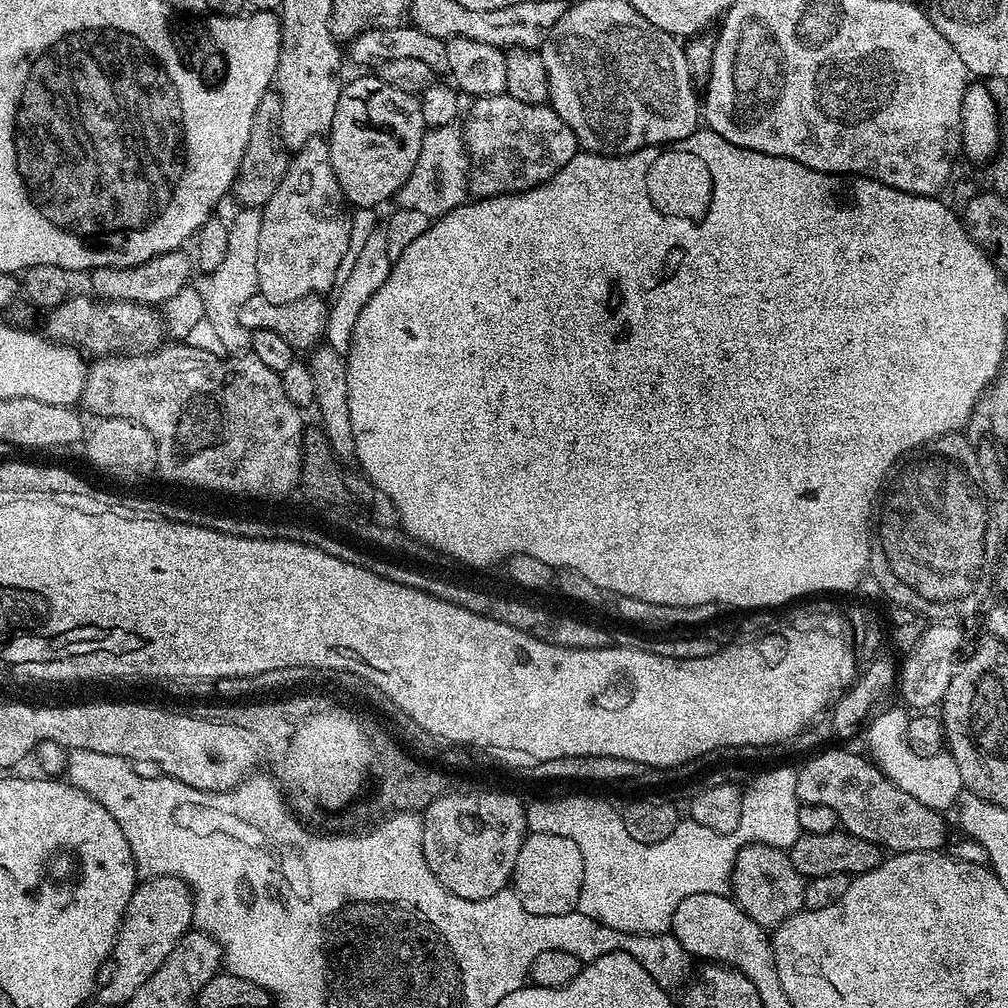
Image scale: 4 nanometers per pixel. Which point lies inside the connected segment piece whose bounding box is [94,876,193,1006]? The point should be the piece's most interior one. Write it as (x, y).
(159, 914)

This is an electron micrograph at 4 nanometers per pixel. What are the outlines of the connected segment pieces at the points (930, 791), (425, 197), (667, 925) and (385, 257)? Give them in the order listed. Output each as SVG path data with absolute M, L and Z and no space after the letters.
M900 707L901 709L887 708L877 711L866 725L868 744L872 747L873 752L871 755L878 761L880 771L894 786L898 786L902 790L906 790L906 794L918 798L918 802L922 802L922 806L930 806L939 813L943 813L944 808L951 809L960 793L965 791L962 774L958 770L958 762L954 762L954 758L947 751L933 756L923 756L915 752L908 744L909 713L903 707Z
M452 126L428 128L422 138L422 150L418 150L418 162L414 162L414 170L410 170L410 178L406 178L406 182L397 190L395 203L406 210L418 210L429 218L439 218L468 199L468 149L464 146L463 135Z
M795 767L772 768L769 772L762 773L748 789L745 787L742 792L744 813L733 832L719 832L695 822L681 822L674 826L674 834L670 834L670 838L662 838L662 842L653 844L634 842L634 838L630 838L630 830L626 830L623 815L592 796L556 796L553 800L536 800L525 807L524 813L529 833L562 834L578 842L578 850L582 850L584 859L582 894L576 903L579 912L586 914L586 918L594 918L600 924L619 932L641 932L644 936L656 936L671 929L674 910L678 910L678 902L682 902L682 898L699 892L729 891L732 868L736 865L736 856L741 848L748 844L765 844L785 850L792 849L802 834L798 826L801 802L796 796L796 773Z
M378 226L378 228L370 231L363 240L362 248L359 250L354 264L349 265L348 271L350 270L350 272L345 273L341 284L335 291L335 302L329 305L324 335L327 347L334 349L340 355L347 355L349 347L352 345L354 326L358 322L362 310L365 309L370 298L385 284L391 269L392 259L389 258L389 242L386 239L385 227Z

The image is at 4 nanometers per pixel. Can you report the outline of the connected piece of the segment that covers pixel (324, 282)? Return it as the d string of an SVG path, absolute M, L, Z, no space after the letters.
M324 136L310 138L301 148L295 149L278 190L274 190L274 194L264 203L261 211L257 286L267 302L294 302L295 299L307 296L320 296L328 291L331 293L337 287L338 277L342 272L340 267L344 268L346 264L344 255L352 244L351 214L353 215L350 205L338 186L338 178L334 178L334 166L330 162L327 139Z

